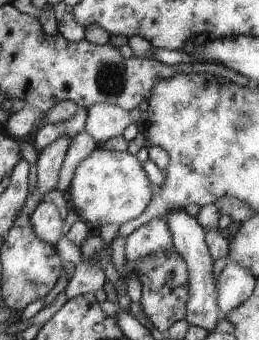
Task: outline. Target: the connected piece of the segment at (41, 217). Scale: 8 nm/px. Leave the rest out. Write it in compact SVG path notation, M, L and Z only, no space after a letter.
M41 202L33 212L31 212L31 223L34 230L43 242L56 246L57 242L63 238L63 220L61 214L53 202Z

